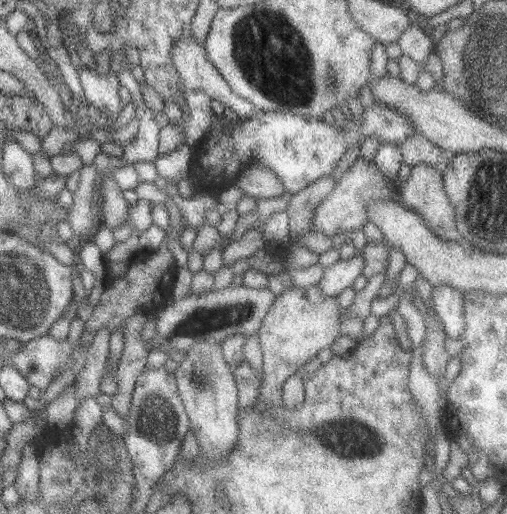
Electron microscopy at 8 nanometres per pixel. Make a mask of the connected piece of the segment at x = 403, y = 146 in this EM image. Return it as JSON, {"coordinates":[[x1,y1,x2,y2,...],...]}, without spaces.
{"coordinates":[[416,133,405,138,398,147,402,164,410,167,423,163,441,168,447,158,443,150]]}

